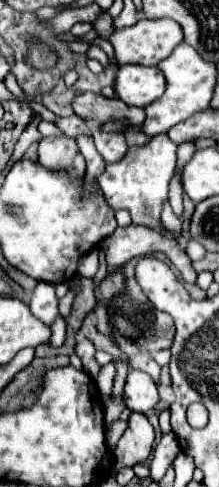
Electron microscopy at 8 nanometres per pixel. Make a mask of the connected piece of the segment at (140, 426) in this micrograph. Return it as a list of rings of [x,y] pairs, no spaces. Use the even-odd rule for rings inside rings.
[[[131,413],[129,415],[129,427],[123,433],[123,437],[117,443],[117,449],[113,451],[113,463],[117,467],[133,467],[135,463],[141,463],[149,457],[153,447],[155,431],[149,419],[143,413]]]

